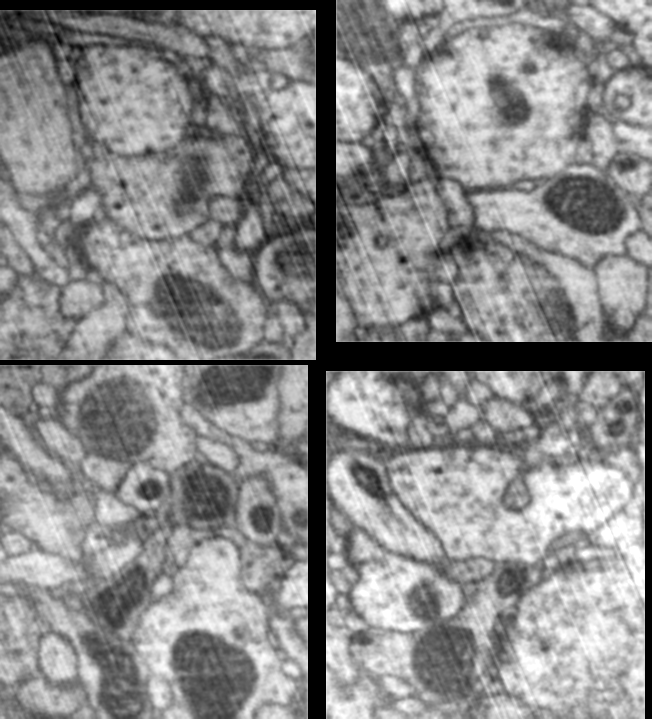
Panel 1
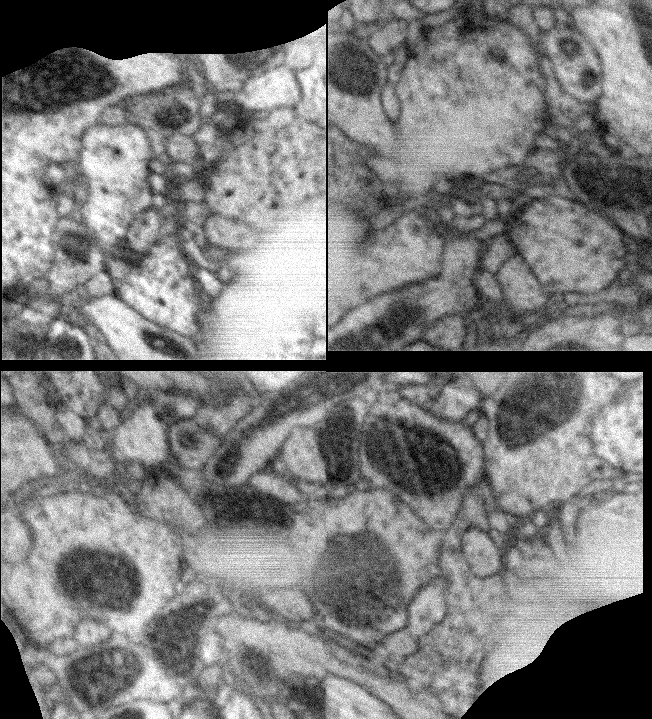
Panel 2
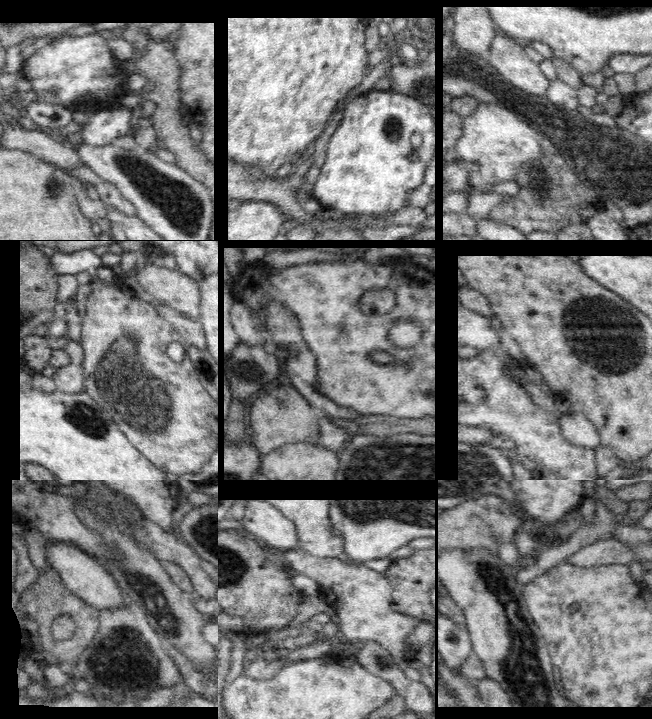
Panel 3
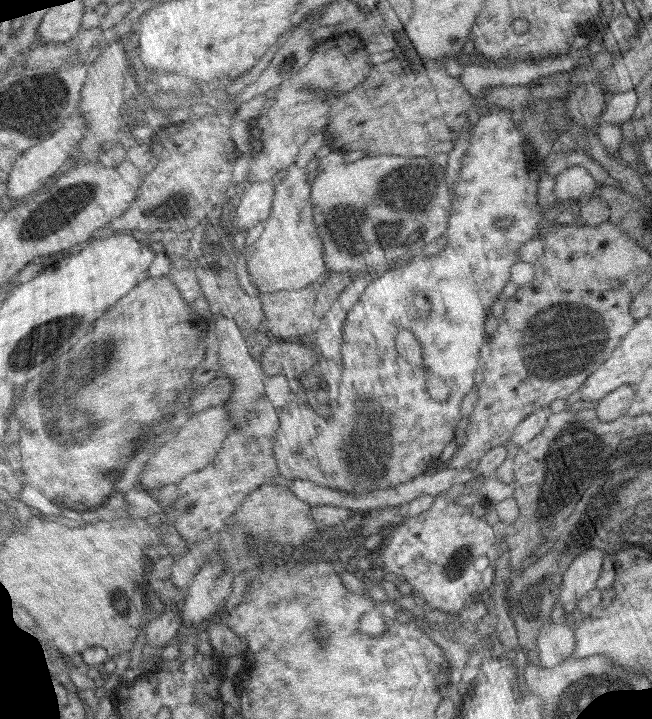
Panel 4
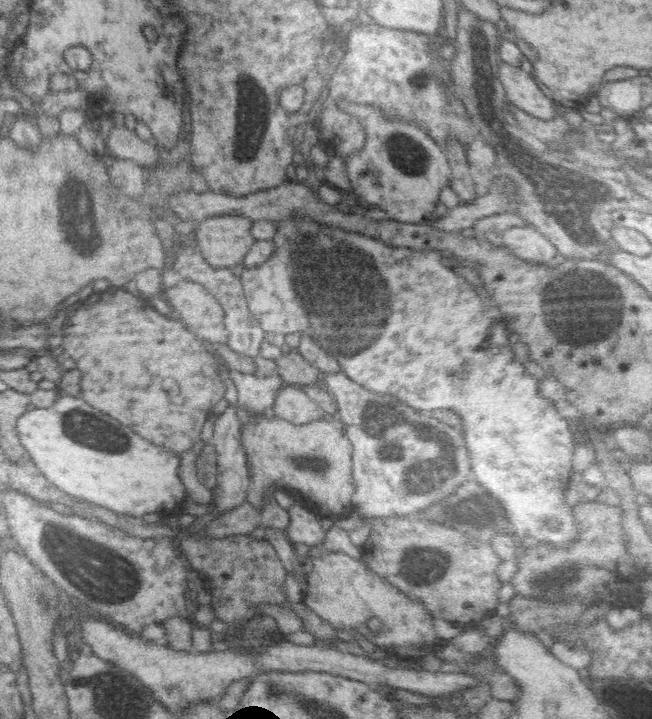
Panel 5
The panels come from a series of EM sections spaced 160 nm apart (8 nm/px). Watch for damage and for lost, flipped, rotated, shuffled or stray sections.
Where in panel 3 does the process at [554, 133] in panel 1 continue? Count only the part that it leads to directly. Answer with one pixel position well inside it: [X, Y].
[496, 139]

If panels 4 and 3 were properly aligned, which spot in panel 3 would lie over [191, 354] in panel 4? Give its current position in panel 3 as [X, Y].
[201, 392]

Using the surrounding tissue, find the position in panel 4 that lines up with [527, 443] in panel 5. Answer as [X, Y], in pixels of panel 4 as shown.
[503, 214]

